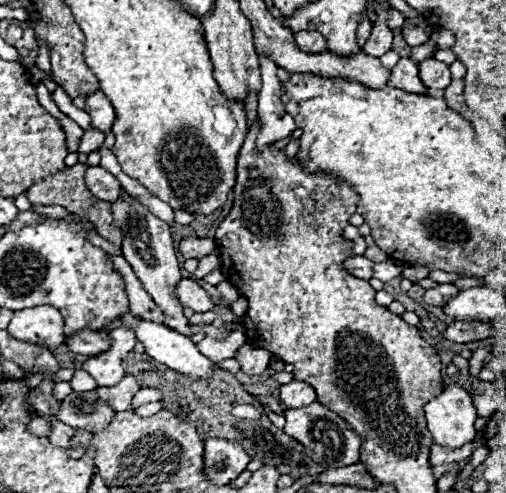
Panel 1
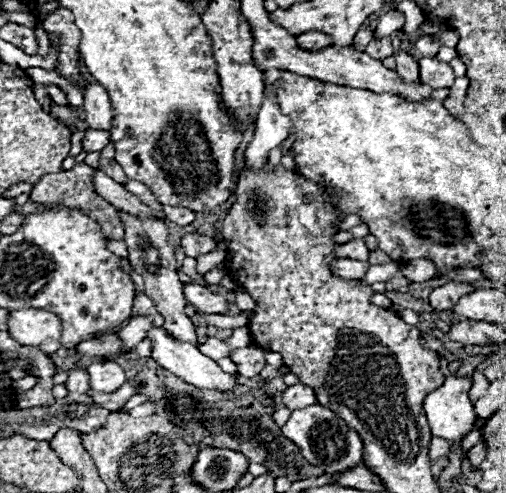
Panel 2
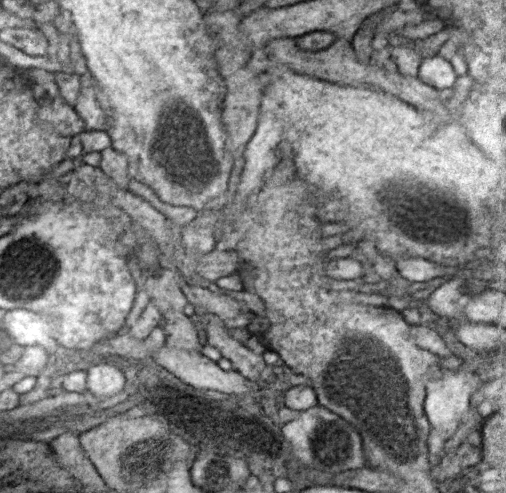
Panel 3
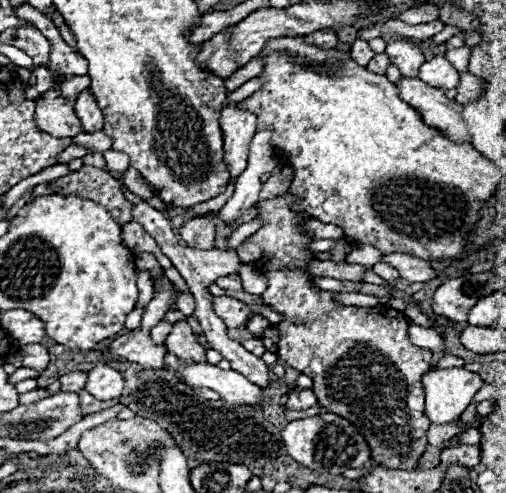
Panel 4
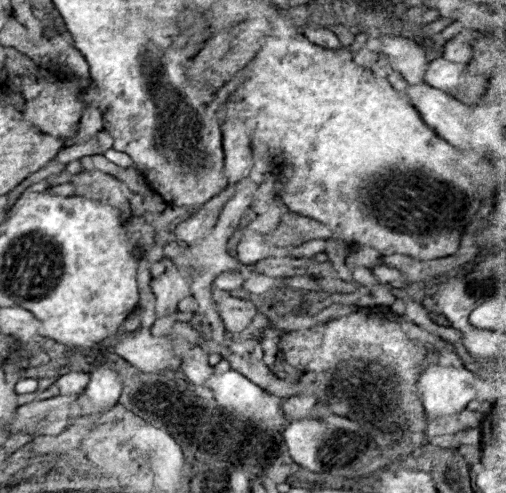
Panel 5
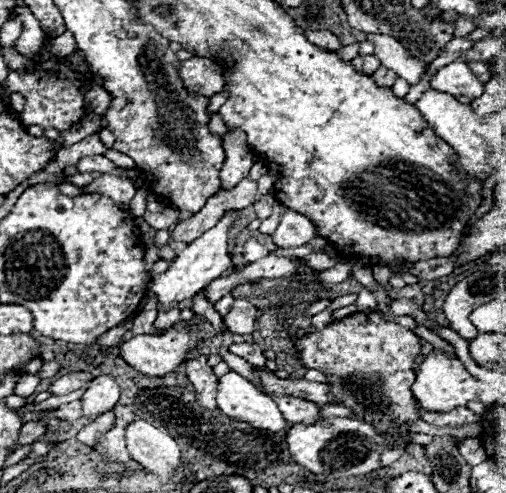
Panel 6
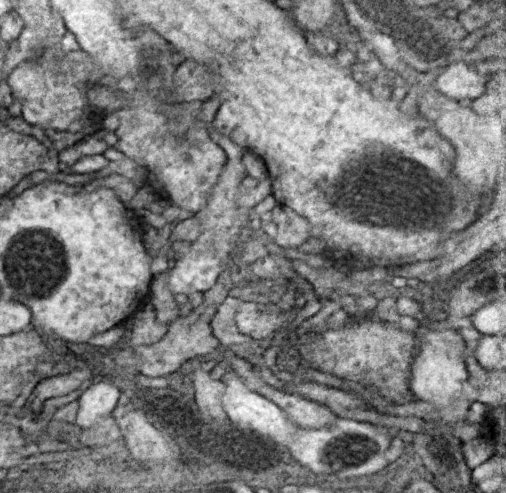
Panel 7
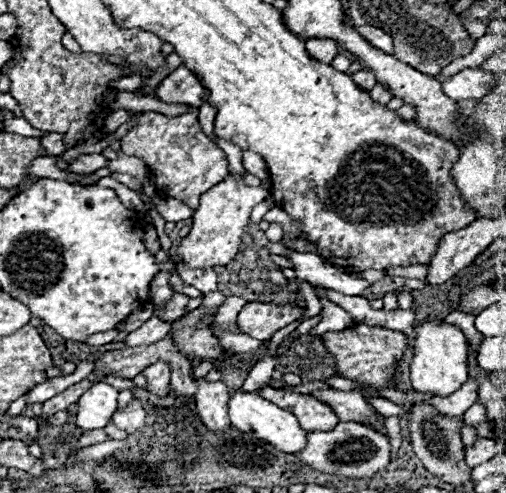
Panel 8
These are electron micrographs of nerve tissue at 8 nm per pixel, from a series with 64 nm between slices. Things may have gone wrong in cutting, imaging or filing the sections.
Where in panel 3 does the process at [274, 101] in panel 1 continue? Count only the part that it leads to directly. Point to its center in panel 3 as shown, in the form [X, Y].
[260, 154]

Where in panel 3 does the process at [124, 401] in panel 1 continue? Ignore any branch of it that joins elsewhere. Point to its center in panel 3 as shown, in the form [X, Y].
[99, 404]

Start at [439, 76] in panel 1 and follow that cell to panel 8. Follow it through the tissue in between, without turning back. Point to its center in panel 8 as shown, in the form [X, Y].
[472, 83]

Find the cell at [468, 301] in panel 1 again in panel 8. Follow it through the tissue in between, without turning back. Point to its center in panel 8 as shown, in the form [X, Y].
[502, 319]

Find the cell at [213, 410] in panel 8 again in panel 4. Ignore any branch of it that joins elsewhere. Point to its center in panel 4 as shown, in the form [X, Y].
[181, 341]

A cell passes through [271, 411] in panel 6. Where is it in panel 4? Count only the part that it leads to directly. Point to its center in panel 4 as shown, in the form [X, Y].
[233, 387]

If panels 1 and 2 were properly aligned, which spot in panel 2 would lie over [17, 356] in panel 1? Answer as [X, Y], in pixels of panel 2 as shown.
[17, 356]

